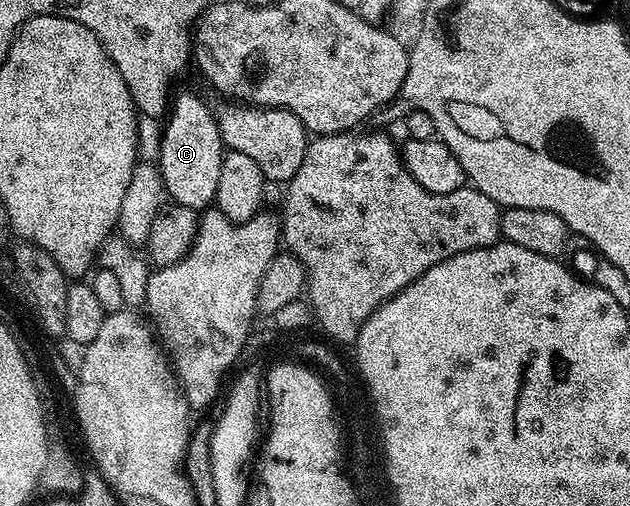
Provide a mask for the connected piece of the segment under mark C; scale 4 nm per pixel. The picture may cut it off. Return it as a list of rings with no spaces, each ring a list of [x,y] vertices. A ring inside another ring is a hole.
[[[176,93],[166,115],[167,127],[159,142],[157,165],[163,177],[166,197],[176,206],[202,212],[215,201],[217,180],[221,180],[221,164],[225,147],[216,115],[195,94]]]

